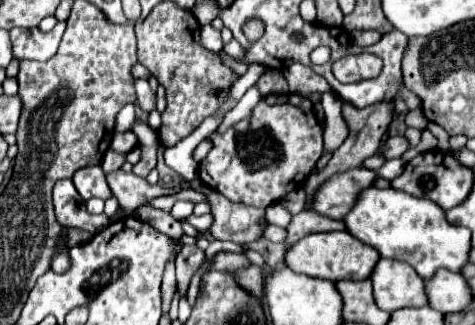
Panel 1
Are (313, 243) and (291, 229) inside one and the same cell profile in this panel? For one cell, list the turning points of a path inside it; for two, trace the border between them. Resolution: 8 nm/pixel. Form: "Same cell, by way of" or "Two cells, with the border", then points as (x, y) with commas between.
Two cells, with the border (289, 247), (293, 246), (296, 242), (299, 242), (302, 238), (304, 238), (304, 236), (307, 236), (308, 234), (346, 230)

